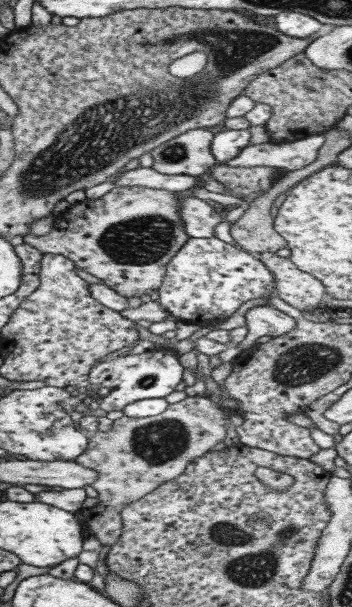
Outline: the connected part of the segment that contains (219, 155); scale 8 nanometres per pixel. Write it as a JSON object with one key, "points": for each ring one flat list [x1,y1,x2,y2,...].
{"points":[[213,129,210,151,217,164,221,164,239,154,239,151,249,144,248,129,227,130]]}

